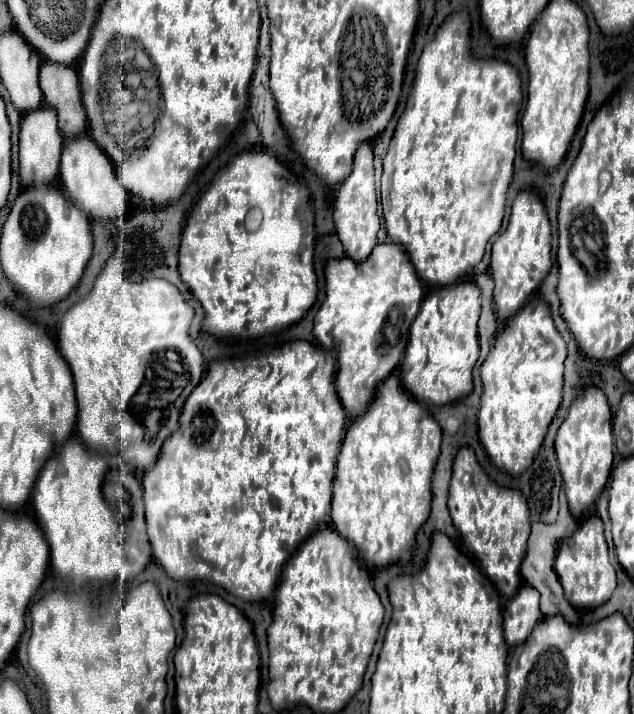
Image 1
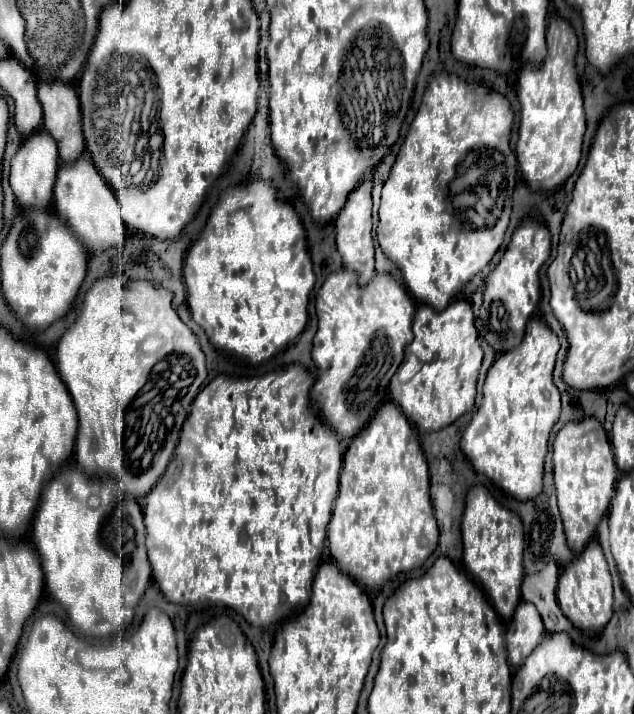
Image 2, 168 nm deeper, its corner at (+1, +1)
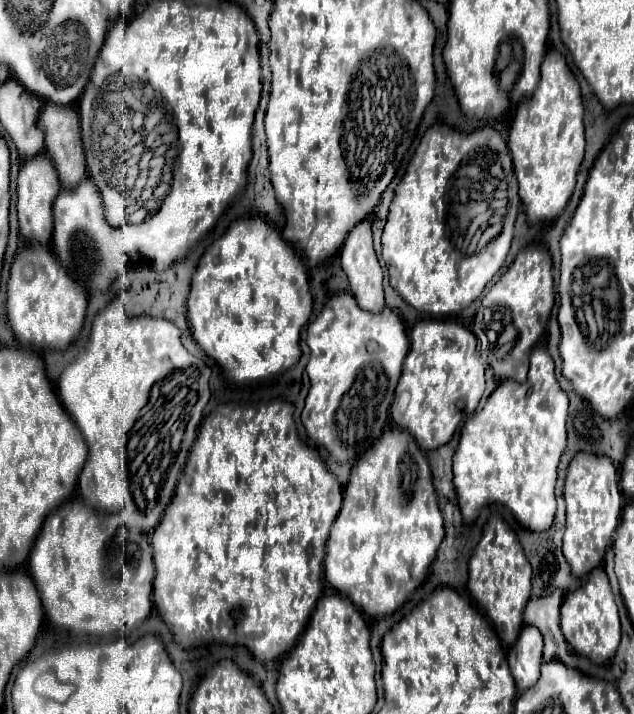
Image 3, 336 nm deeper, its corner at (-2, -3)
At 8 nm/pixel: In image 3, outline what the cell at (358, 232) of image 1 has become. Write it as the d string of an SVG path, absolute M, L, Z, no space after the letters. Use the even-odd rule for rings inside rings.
M363 220L359 226L351 230L347 236L347 242L341 248L341 268L345 270L349 278L349 292L355 296L357 304L367 312L381 312L385 308L385 292L383 292L383 270L379 266L379 260L373 250L371 240L371 226L367 220Z

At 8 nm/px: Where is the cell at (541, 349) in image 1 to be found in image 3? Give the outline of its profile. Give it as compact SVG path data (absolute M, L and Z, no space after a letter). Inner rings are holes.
M535 348L531 352L531 368L527 376L527 392L523 384L513 380L503 380L495 392L489 396L485 408L471 416L463 430L457 452L453 456L453 486L457 494L457 506L461 510L463 522L473 524L487 504L507 506L515 518L529 530L549 530L555 520L555 484L559 476L559 460L567 446L567 394L559 388L553 374L553 360L545 348Z

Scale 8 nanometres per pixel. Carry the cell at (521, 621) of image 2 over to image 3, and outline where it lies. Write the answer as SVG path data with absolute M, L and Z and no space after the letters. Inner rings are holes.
M525 626L515 642L515 646L509 648L509 668L511 668L511 674L515 678L515 684L517 684L517 690L523 692L527 688L531 688L537 680L539 680L539 666L543 662L543 636L541 632L535 628L535 626Z

